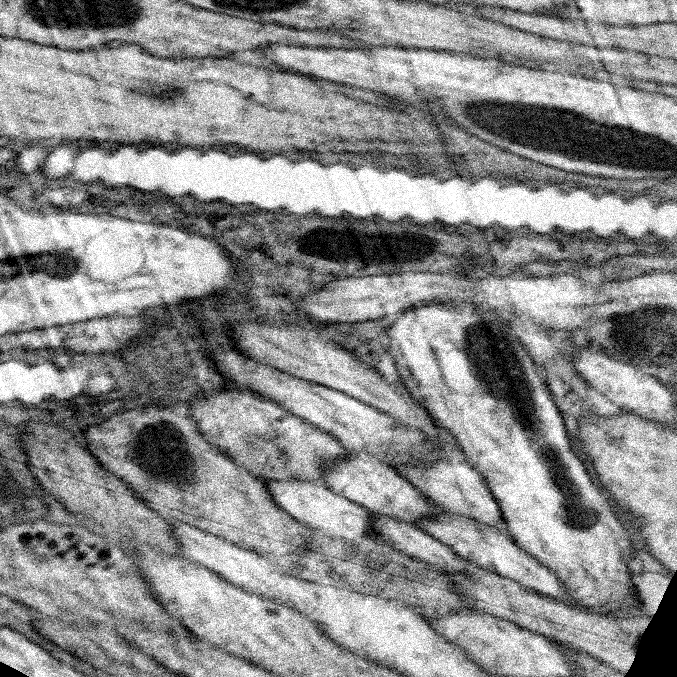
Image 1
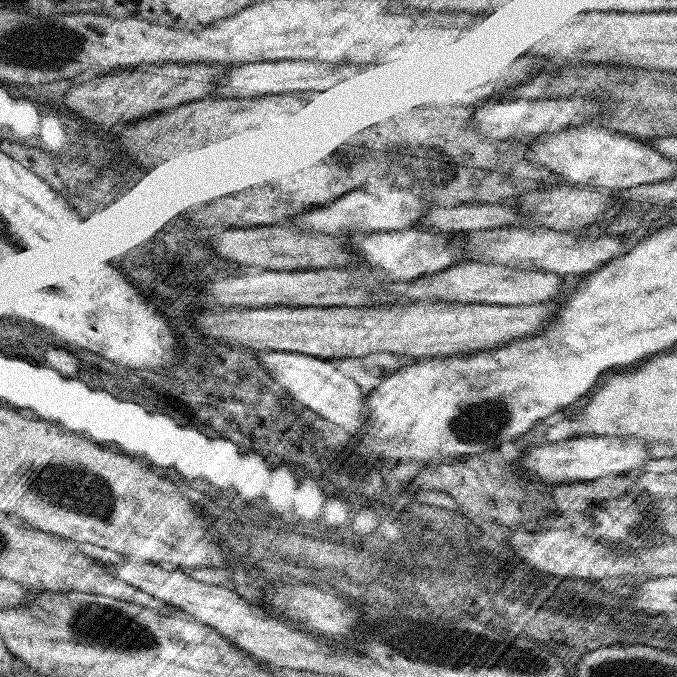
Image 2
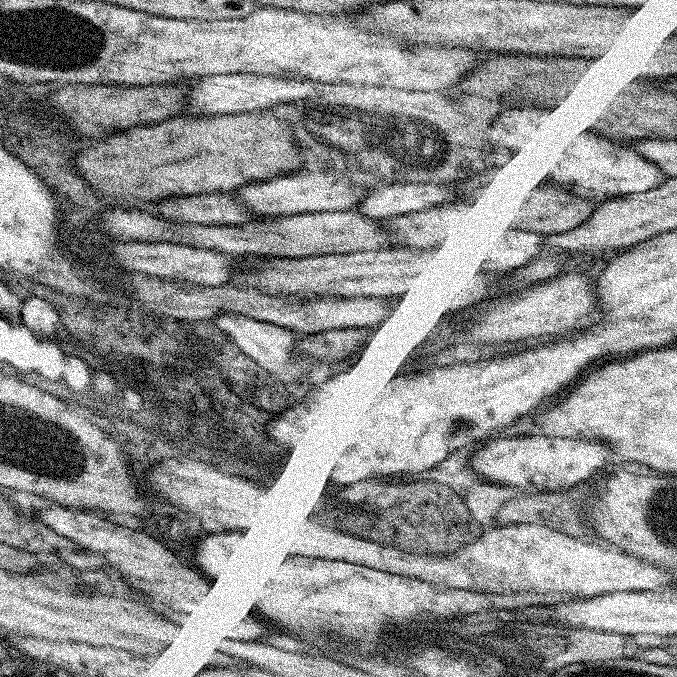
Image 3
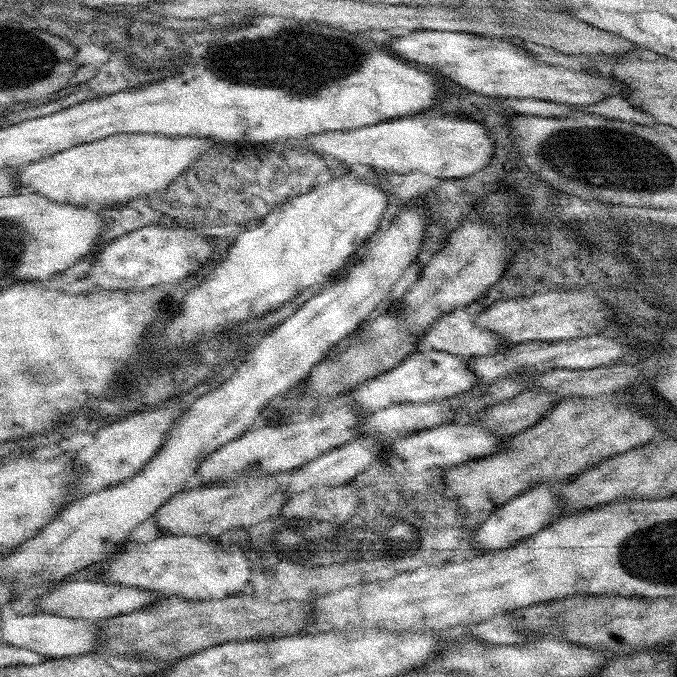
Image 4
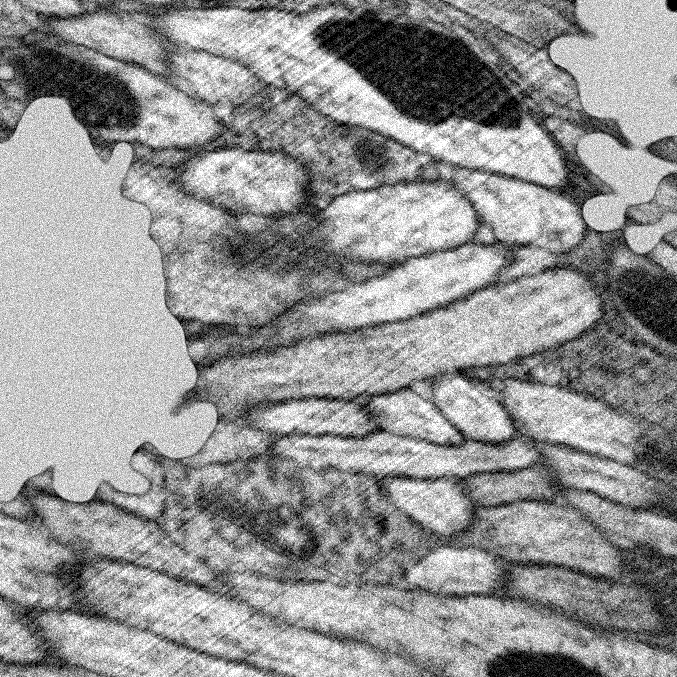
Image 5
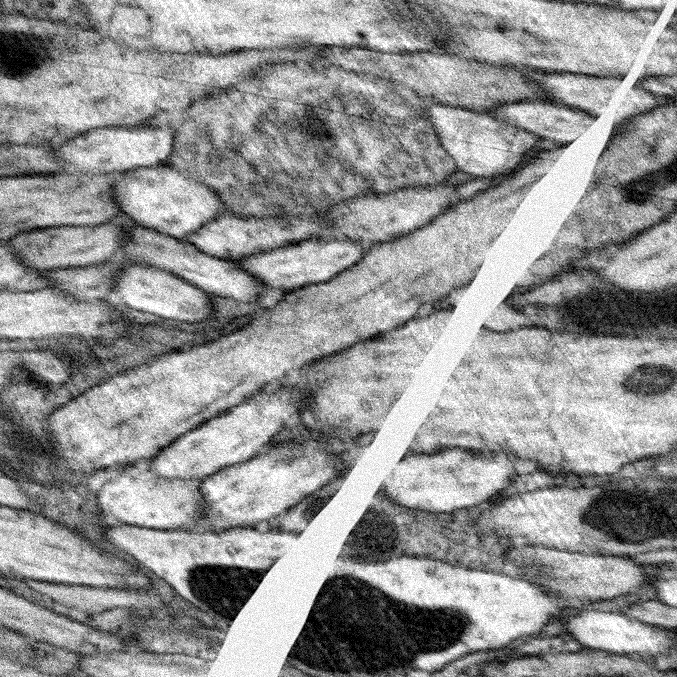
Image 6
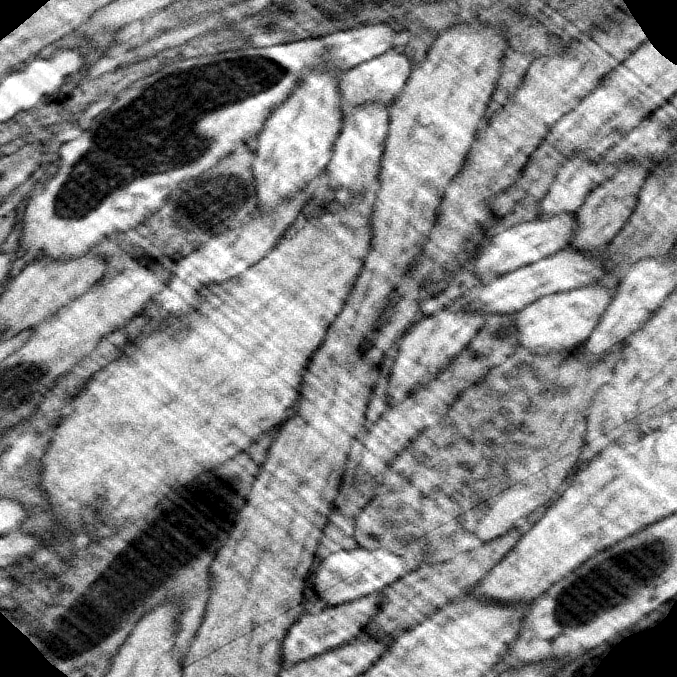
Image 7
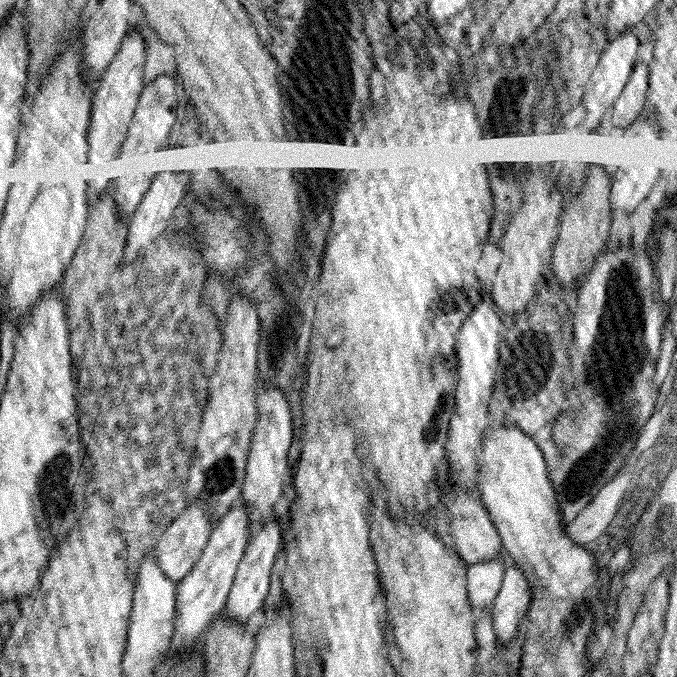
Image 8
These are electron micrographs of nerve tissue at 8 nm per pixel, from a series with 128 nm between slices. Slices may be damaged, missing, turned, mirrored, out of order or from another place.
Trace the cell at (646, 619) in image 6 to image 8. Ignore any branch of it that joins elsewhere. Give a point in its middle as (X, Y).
(628, 105)

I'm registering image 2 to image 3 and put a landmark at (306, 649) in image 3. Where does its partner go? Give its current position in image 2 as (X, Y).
(322, 664)

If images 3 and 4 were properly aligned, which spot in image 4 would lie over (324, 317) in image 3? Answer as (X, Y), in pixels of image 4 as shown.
(342, 349)

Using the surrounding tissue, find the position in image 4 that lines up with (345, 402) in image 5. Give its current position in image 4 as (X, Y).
(374, 392)

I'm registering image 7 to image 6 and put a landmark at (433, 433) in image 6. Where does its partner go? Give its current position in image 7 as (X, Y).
(222, 326)

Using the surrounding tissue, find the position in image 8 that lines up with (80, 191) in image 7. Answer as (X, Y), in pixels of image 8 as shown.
(629, 288)

